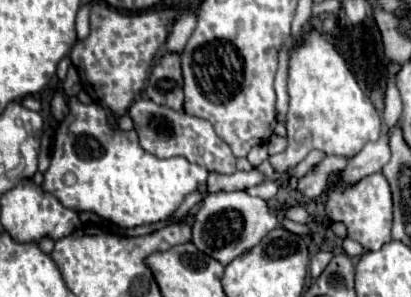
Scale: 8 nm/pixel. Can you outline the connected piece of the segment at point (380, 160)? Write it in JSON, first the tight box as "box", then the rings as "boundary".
{"box":[343,132,391,184],"boundary":[[[385,132],[379,136],[379,140],[367,142],[363,146],[363,150],[349,160],[347,168],[343,170],[343,182],[353,184],[353,182],[357,182],[369,174],[381,172],[381,168],[389,162],[389,158],[391,158],[389,132]]]}

